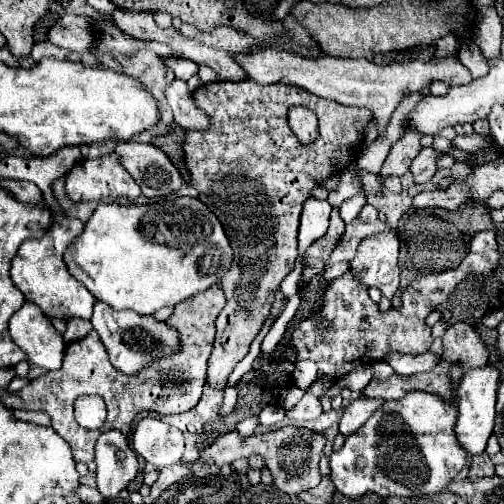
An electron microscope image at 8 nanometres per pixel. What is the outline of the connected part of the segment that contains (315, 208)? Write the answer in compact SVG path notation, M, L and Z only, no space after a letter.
M308 198L304 202L304 210L300 216L300 230L298 230L298 252L304 254L318 238L322 238L328 230L332 206L326 200Z

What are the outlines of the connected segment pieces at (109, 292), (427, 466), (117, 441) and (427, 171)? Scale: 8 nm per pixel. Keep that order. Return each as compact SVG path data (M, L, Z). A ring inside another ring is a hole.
M186 196L186 198L176 198L176 200L150 202L150 204L144 204L144 206L120 206L116 202L110 202L110 204L98 204L98 208L90 216L90 220L84 224L84 232L66 248L64 264L66 264L68 272L76 280L80 280L90 290L92 296L96 296L96 300L102 300L102 302L110 304L116 310L134 310L138 314L154 314L156 310L160 310L164 306L176 306L178 302L186 300L186 296L194 296L198 292L204 292L206 288L210 288L210 284L218 284L220 278L224 276L226 268L230 268L230 264L232 264L232 248L230 248L230 242L228 242L228 238L224 234L222 224L218 222L218 218L198 198L188 198ZM74 266L82 268L82 272L74 272Z
M412 392L404 400L388 400L382 408L378 408L368 422L352 436L346 438L344 446L338 452L330 454L330 470L332 482L336 490L352 500L362 498L366 492L388 496L422 496L422 494L438 494L442 492L454 476L466 464L468 454L460 448L454 436L454 420L458 412L452 404L442 404L438 396L430 396L426 392Z
M118 430L104 432L96 444L96 484L106 500L116 500L136 478L140 462L126 436Z
M422 148L420 154L412 160L410 172L412 172L416 184L424 184L424 182L428 182L428 180L434 176L434 172L436 172L436 158L438 158L438 156L440 156L440 154L438 154L436 150L432 150L432 148Z

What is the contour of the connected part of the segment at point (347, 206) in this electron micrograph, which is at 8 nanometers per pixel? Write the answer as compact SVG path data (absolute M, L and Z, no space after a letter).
M356 194L356 196L348 198L348 200L344 200L342 206L340 206L340 210L342 210L342 220L344 220L346 224L352 222L352 220L358 216L358 212L362 210L364 204L366 204L366 196L362 196L362 194Z

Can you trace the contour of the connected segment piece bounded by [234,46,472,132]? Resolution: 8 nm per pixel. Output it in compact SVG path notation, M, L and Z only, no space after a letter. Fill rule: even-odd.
M266 46L258 52L250 54L234 54L238 62L242 62L242 68L246 68L246 74L258 82L258 84L294 84L304 90L308 90L314 96L336 100L344 106L364 106L372 112L372 116L378 122L378 130L382 132L398 106L398 102L408 92L422 92L426 86L430 86L436 80L444 80L450 86L462 86L472 80L466 66L460 64L456 56L442 58L442 60L412 60L408 64L374 64L366 58L332 58L332 56L320 56L320 58L304 58L300 54L294 54L290 50Z

